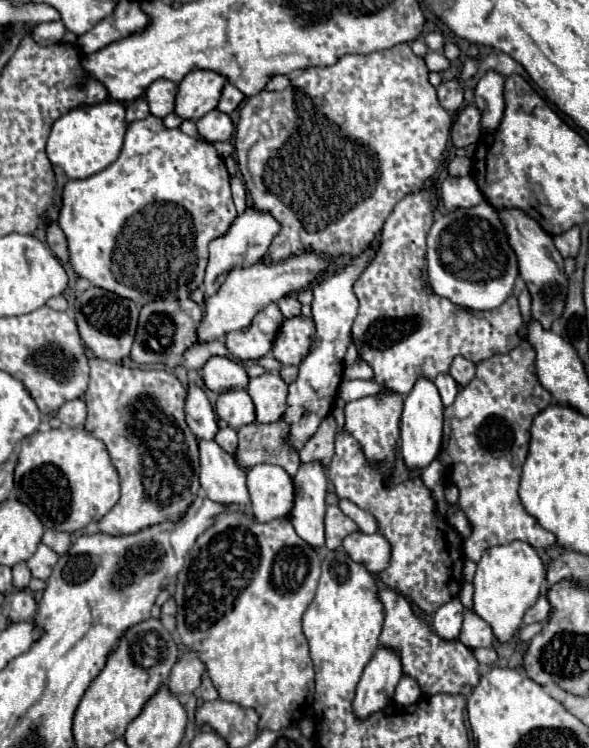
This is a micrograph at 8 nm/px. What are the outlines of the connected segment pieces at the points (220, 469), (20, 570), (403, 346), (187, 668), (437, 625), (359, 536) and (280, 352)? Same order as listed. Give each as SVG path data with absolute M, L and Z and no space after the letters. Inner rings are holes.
M200 441L200 487L206 497L224 505L246 507L246 469L242 469L234 455L220 449L216 441Z
M22 561L20 565L14 565L14 567L12 567L12 577L14 577L14 587L16 587L16 589L26 589L32 575L30 575L28 565Z
M434 185L404 197L388 215L382 227L380 247L376 251L374 261L354 285L354 293L360 301L360 309L352 325L352 341L356 343L360 357L374 369L374 381L380 383L384 389L402 395L408 395L412 391L418 373L430 373L430 357L462 355L474 363L480 363L486 357L508 353L522 343L520 329L524 321L516 297L508 297L500 307L492 311L472 311L472 309L458 307L444 297L438 297L430 287L422 285L420 275L426 265L426 235L434 223L436 207L438 207L438 189Z
M194 651L184 653L176 661L176 665L172 667L172 673L170 673L170 679L168 679L170 691L174 695L194 693L200 687L200 681L202 681L204 671L206 671L206 665L198 657L198 653L194 653Z
M454 597L452 601L440 605L434 611L432 627L442 639L458 639L462 621L464 621L464 607L462 607L460 599Z
M352 533L344 539L344 549L350 553L354 561L362 563L374 575L390 567L390 543L382 533Z
M304 315L290 317L282 323L280 333L274 341L272 353L282 365L300 365L300 361L308 355L312 337L314 337L314 321Z

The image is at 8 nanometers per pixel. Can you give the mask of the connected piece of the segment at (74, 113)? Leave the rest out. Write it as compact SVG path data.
M104 101L92 107L78 107L64 113L60 119L54 121L46 153L54 167L64 169L70 179L86 179L110 163L114 163L120 155L124 133L126 133L126 119L124 119L124 105L120 101Z

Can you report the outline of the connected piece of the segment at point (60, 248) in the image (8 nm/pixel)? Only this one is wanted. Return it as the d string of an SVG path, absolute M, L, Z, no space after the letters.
M58 223L46 225L46 241L48 241L48 247L56 253L56 257L62 263L68 263L68 243L66 243L66 237L64 237L62 229L58 227Z

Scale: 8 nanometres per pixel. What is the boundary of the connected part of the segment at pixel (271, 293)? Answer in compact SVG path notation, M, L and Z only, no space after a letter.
M304 253L304 255L290 257L288 261L282 261L276 265L264 265L262 261L258 261L256 265L248 269L234 269L232 273L228 273L224 285L212 297L208 297L204 305L206 307L204 317L200 325L196 327L198 343L210 343L210 341L222 339L230 331L248 327L252 317L260 309L264 309L268 303L276 303L284 295L306 289L314 281L314 277L318 277L326 267L328 267L328 261L322 259L320 255Z

